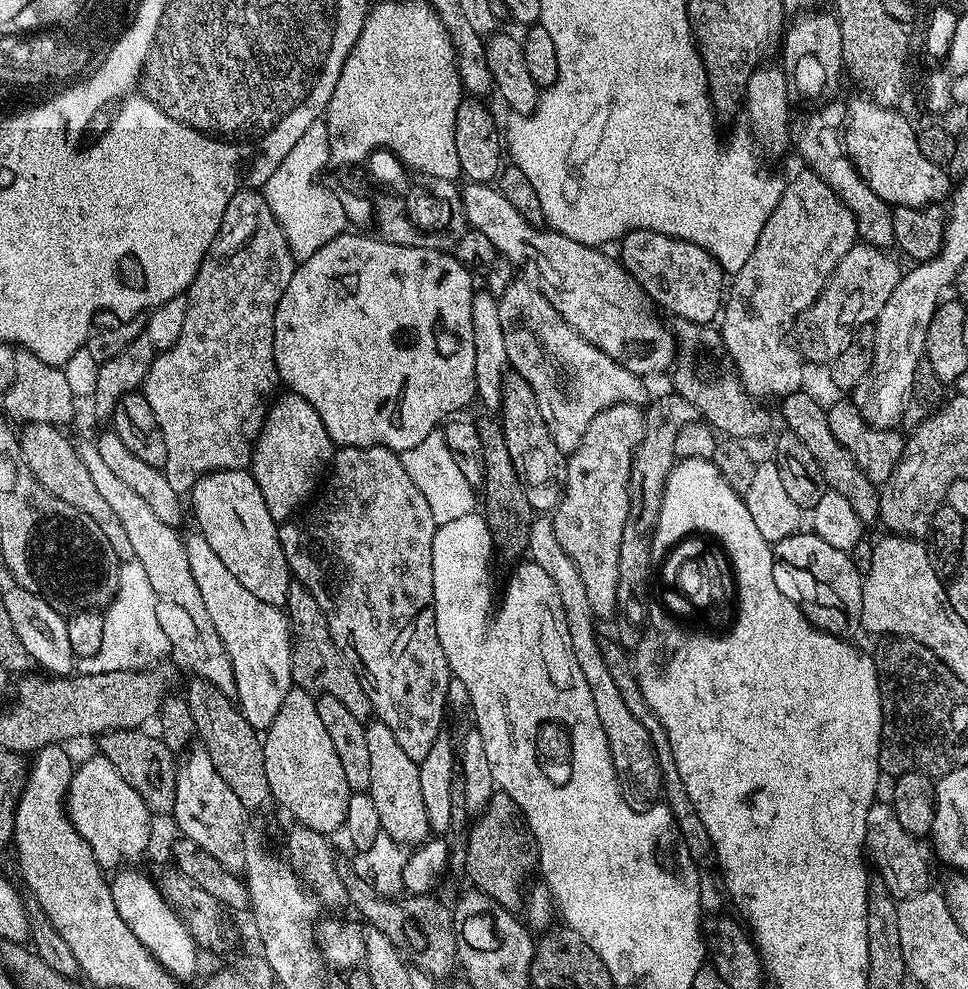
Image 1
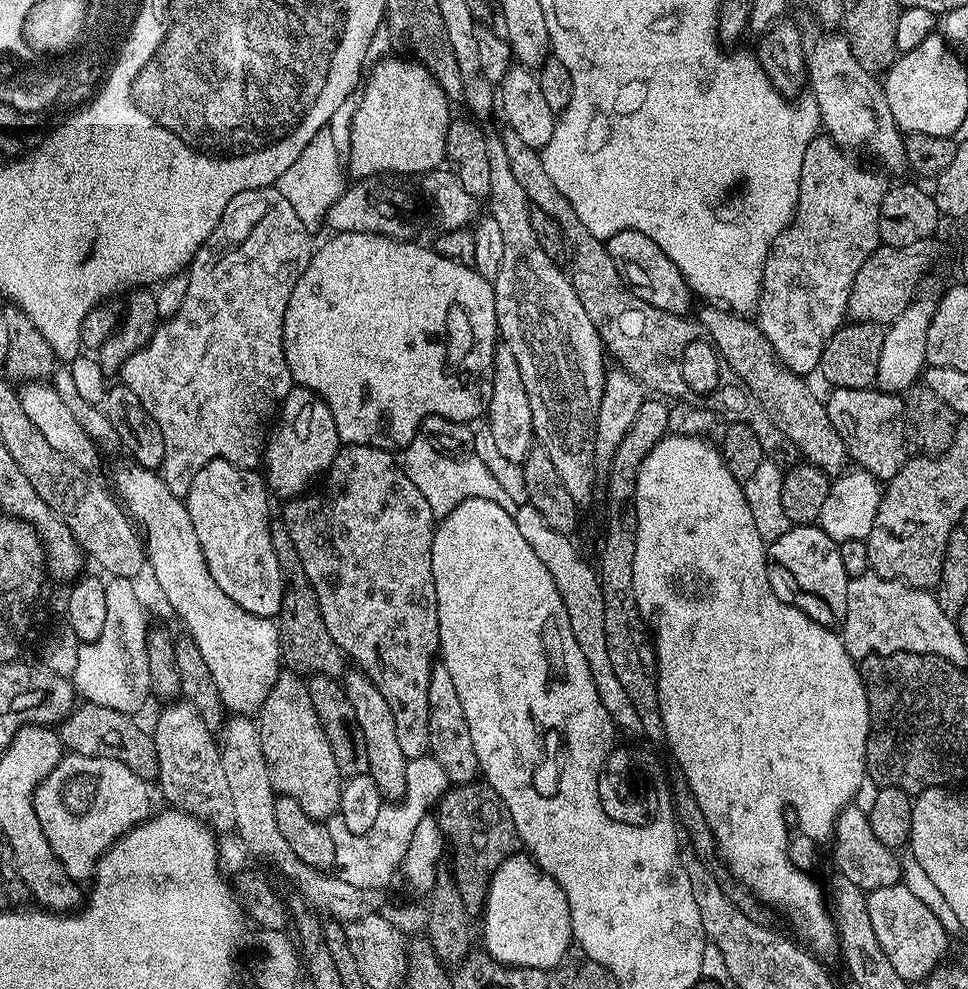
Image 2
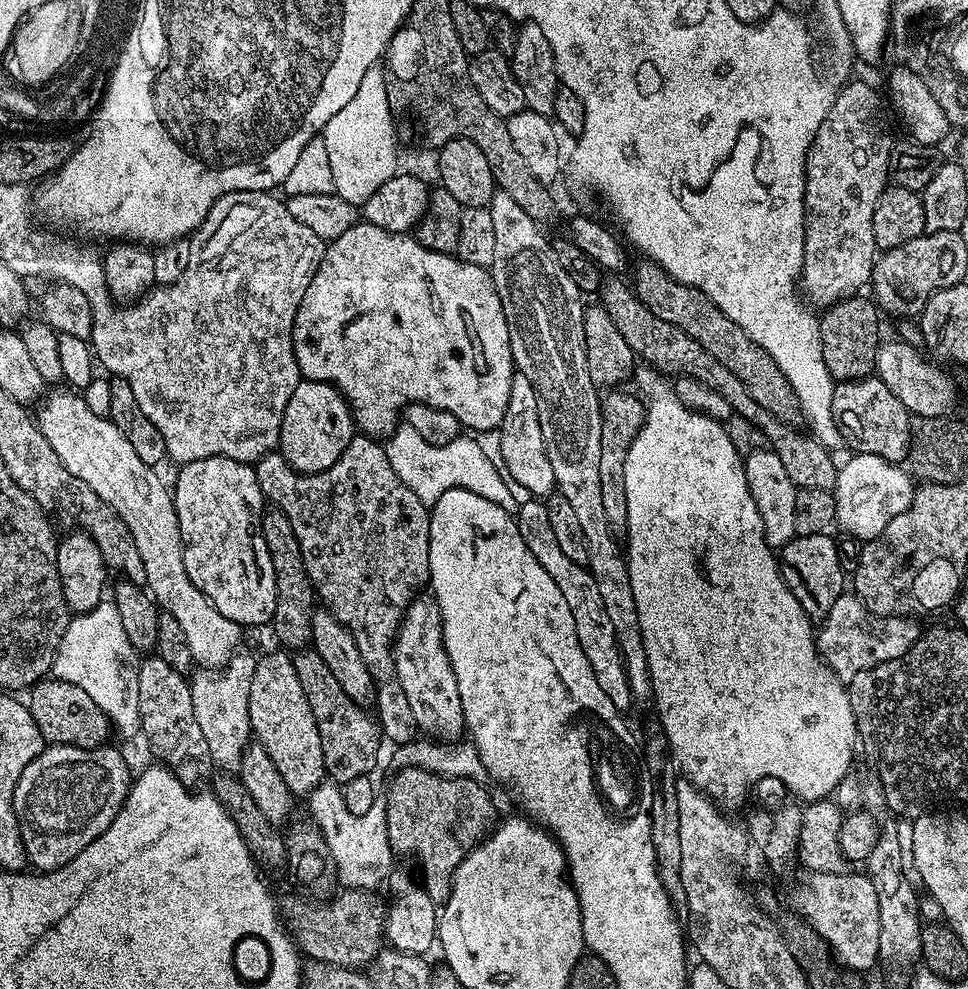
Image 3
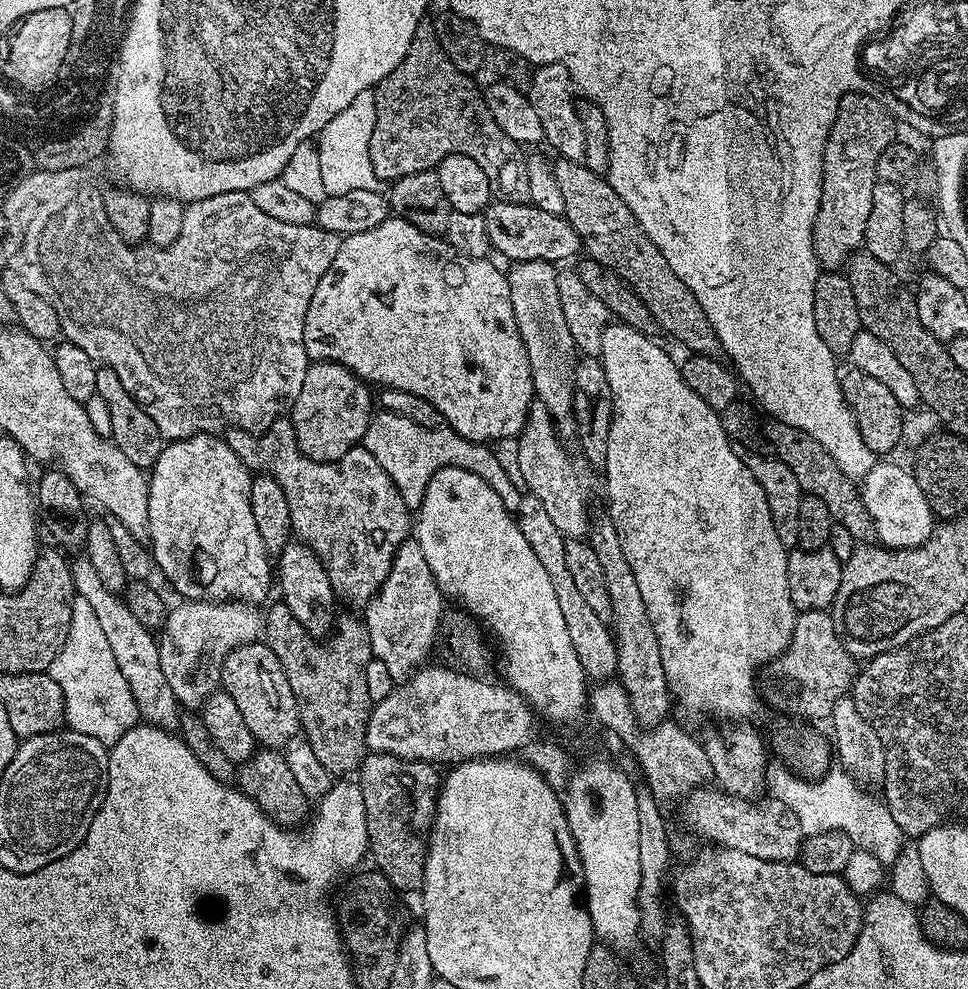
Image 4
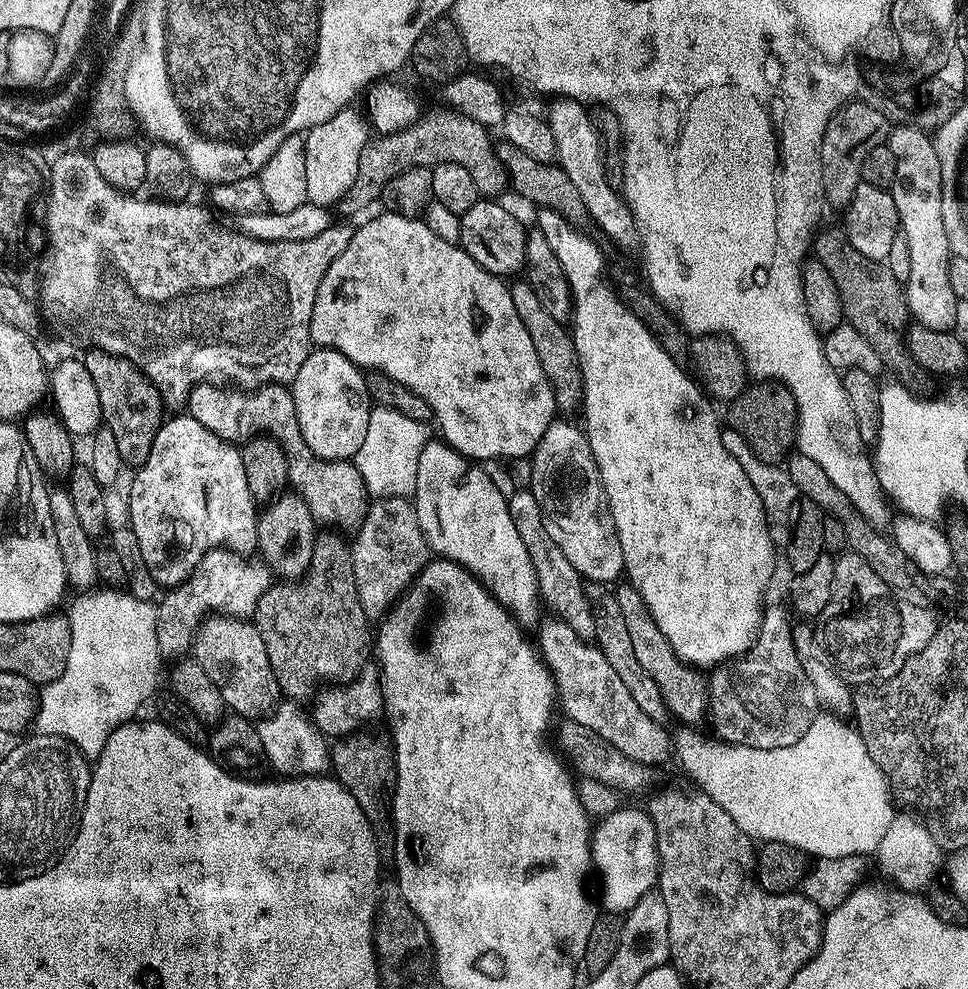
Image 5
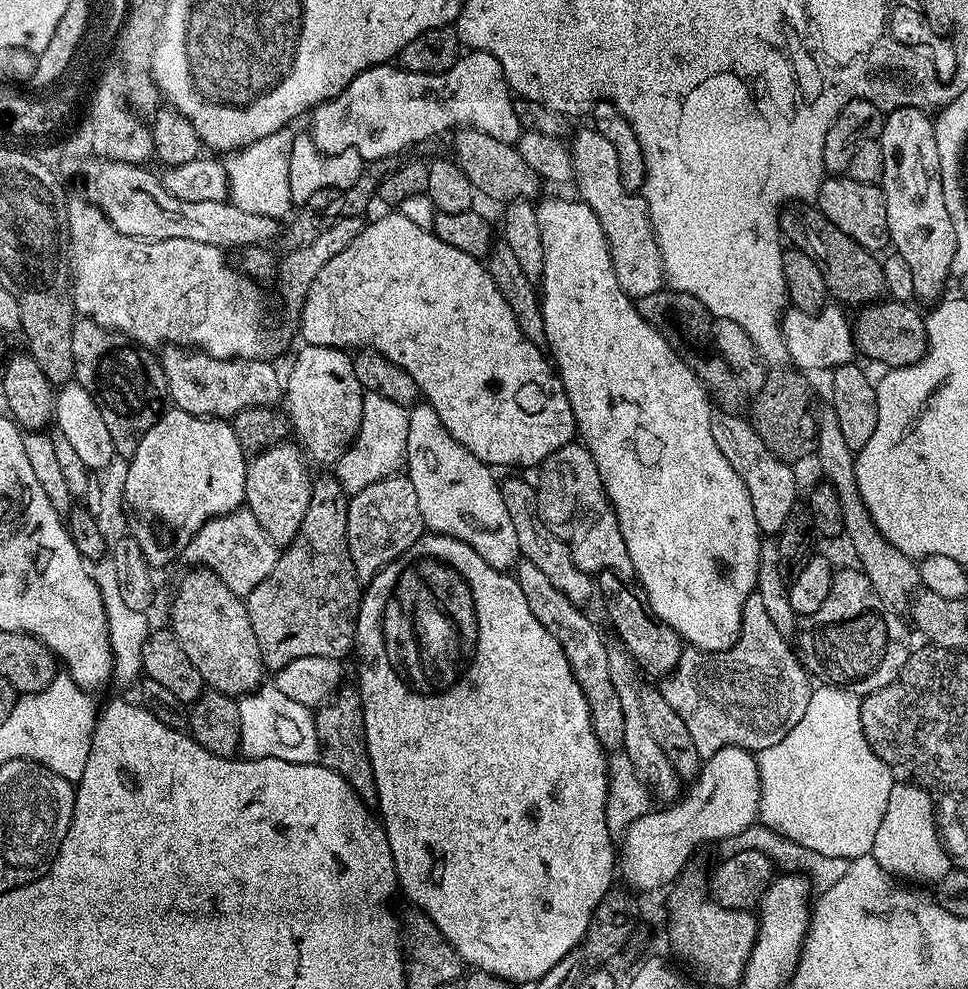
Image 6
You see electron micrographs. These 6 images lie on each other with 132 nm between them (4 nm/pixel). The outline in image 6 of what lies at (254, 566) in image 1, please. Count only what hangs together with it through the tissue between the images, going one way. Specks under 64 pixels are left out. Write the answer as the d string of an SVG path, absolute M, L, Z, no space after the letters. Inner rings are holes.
M173 407L171 411L165 411L157 419L156 423L150 426L150 430L146 430L142 442L138 442L138 450L134 450L134 454L127 461L128 469L124 472L124 486L122 485L123 506L130 517L130 534L138 542L138 546L142 546L142 554L146 558L146 562L156 570L166 567L175 556L179 557L184 549L187 548L190 538L194 538L194 534L198 534L198 530L207 520L213 520L216 516L224 516L227 512L234 512L244 504L246 474L248 473L246 453L242 450L231 423L227 419L195 416L189 412L183 412L178 407Z

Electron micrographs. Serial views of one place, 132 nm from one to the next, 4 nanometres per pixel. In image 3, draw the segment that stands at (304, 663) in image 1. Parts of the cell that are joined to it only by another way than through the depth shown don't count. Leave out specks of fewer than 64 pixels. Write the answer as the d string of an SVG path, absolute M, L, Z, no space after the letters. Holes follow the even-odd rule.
M275 506L265 507L260 516L262 538L266 538L266 550L270 550L270 562L274 562L274 586L276 587L276 605L270 625L271 631L276 631L276 636L281 640L283 647L288 650L304 650L312 642L312 614L314 611L314 593L312 583L306 574L306 562L302 562L302 550L298 550L298 538L294 535L294 526L290 526L290 518Z

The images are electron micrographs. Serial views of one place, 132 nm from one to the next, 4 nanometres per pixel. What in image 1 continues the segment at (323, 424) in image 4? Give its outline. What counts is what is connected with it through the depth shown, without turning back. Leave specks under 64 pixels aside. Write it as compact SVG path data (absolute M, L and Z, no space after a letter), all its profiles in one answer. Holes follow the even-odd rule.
M285 391L277 395L252 450L250 465L258 490L262 490L266 510L270 510L270 518L278 522L291 521L313 499L333 455L334 445L330 434L326 434L326 426L322 426L322 418L318 418L318 410L296 392Z

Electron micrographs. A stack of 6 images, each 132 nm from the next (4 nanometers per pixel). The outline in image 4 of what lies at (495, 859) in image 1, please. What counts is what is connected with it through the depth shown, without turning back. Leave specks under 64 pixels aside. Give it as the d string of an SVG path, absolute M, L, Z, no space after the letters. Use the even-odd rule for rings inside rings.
M369 752L358 769L362 802L366 806L366 826L371 859L376 859L375 867L384 873L384 877L392 883L392 887L401 894L412 892L415 888L417 891L424 882L424 853L426 851L424 835L429 831L438 795L436 771L438 771L437 765L427 760L403 760L385 752Z

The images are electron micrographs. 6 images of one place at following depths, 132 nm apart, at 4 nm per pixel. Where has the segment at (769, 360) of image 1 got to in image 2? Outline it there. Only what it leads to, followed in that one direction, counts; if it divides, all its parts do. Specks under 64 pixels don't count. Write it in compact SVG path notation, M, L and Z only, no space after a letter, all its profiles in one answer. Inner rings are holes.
M817 134L810 146L806 146L796 214L792 217L792 223L772 245L772 253L764 267L760 301L755 307L755 311L760 312L758 323L762 334L776 351L776 357L791 372L809 374L819 369L826 342L846 323L854 278L858 270L862 270L862 262L866 262L866 258L870 258L870 254L881 247L878 210L886 183L879 176L879 171L871 172L866 165L855 164L851 159L855 160L827 134Z

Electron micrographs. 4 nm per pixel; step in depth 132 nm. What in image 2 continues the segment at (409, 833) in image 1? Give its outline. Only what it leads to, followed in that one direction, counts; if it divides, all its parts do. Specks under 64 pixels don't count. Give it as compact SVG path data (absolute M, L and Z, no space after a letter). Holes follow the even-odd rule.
M359 670L345 671L342 683L350 702L354 706L354 715L358 717L358 727L366 737L366 758L368 759L367 775L374 778L378 790L389 801L395 802L406 790L406 766L409 760L404 757L398 743L398 734L394 727L394 714L386 698L378 691L378 686L366 673Z

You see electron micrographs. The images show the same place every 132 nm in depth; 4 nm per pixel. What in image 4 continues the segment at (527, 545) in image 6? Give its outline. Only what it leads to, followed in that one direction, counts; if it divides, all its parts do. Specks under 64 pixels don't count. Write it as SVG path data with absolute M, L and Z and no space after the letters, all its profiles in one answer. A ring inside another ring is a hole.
M530 494L521 495L514 515L518 530L522 530L526 542L530 542L530 550L534 550L534 555L538 557L538 562L542 562L546 574L550 574L550 582L558 594L558 607L562 610L562 618L566 618L566 631L570 634L570 646L574 646L574 654L578 654L578 662L582 662L585 674L596 682L613 679L618 666L616 637L612 635L611 627L605 619L594 614L594 610L586 606L582 594L578 594L574 586L574 578L570 578L570 570L566 570L566 558L564 557L566 538L560 533L558 526L554 526L550 514L546 514L541 500Z

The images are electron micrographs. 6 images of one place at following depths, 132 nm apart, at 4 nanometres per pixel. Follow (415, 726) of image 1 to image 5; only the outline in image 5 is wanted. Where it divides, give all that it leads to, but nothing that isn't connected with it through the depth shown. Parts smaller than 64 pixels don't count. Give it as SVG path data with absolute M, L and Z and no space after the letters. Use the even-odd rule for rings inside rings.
M196 384L188 395L186 412L228 444L240 446L256 437L277 440L286 454L288 483L295 495L304 499L317 525L328 530L356 530L364 521L370 497L362 474L352 460L323 460L306 446L298 426L294 398L285 385L264 384L251 390L231 390L219 384Z

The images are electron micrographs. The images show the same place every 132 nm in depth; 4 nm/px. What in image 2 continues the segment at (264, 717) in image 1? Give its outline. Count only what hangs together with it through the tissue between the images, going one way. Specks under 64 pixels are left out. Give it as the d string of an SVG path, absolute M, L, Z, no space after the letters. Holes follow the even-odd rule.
M128 462L125 468L117 470L116 484L135 523L148 531L147 567L150 572L152 568L153 578L160 583L165 602L180 615L181 622L188 627L185 628L187 635L191 636L198 650L202 650L202 659L214 677L218 694L222 694L225 709L242 716L259 713L266 702L266 694L270 694L282 671L277 621L242 610L242 606L238 606L234 598L228 598L218 586L202 554L198 534L194 534L194 522L190 522L187 503L170 494L159 471Z

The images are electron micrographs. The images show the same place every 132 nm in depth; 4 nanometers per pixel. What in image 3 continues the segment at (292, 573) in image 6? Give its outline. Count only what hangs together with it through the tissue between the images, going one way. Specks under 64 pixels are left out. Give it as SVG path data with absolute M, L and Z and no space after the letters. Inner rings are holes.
M300 650L292 656L294 662L294 674L298 674L298 683L302 685L302 690L306 694L306 702L310 702L310 710L314 710L314 722L318 722L318 735L322 738L322 762L324 771L329 781L341 786L354 782L354 778L362 778L369 775L376 764L376 759L380 756L380 740L382 733L379 723L374 719L373 713L369 709L358 706L354 698L342 690L338 678L330 674L330 666L322 662L322 658L314 650Z

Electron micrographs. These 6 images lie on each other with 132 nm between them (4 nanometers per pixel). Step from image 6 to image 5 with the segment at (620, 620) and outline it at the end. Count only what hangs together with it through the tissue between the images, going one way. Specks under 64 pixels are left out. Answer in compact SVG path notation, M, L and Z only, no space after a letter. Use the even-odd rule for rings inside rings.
M617 583L614 591L618 610L622 610L622 618L626 618L626 627L628 627L630 639L634 645L634 654L638 657L642 670L646 670L646 674L650 674L650 678L654 678L654 682L658 682L658 690L662 690L665 706L670 709L673 717L677 716L675 719L679 723L693 726L703 725L704 715L706 718L710 712L705 677L700 677L703 675L697 669L693 668L691 664L685 664L678 658L678 654L674 654L674 646L670 646L666 634L662 634L662 630L658 630L658 622L654 622L642 594L638 594L638 590L633 584Z

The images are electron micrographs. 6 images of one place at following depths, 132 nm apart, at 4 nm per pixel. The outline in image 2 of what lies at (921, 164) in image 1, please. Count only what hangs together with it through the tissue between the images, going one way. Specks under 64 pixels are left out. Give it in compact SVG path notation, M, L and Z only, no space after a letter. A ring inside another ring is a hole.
M820 32L805 35L804 70L807 87L812 87L810 95L820 111L823 131L835 144L852 154L865 152L873 156L881 169L896 172L905 167L904 136L887 105L881 81L854 58L852 43L847 36L823 36Z

